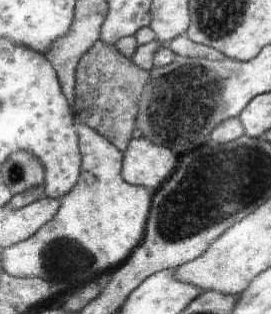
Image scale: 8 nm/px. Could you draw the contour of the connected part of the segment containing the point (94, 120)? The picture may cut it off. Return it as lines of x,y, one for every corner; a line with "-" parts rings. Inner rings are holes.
101,38
84,54
86,59
80,57
80,63
76,65
78,91
75,91
75,100
71,105
73,121
97,129
100,135
124,153
129,147
132,131
136,129
138,101
141,101
140,95
143,95
150,73
138,67
115,44
104,43

